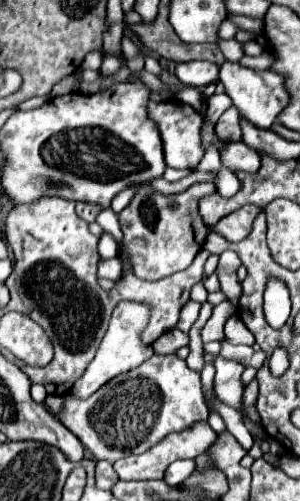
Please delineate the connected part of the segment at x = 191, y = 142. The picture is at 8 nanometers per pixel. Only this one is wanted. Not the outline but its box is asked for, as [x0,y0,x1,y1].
[148,99,204,169]

